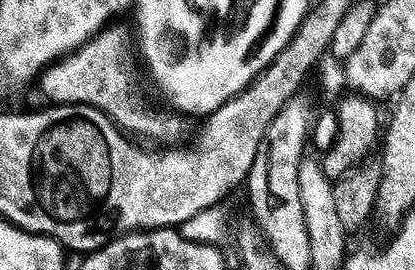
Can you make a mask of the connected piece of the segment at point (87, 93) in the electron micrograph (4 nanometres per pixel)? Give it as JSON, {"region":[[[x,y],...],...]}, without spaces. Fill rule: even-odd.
{"region":[[[119,24],[104,28],[103,32],[97,34],[87,45],[55,62],[38,78],[37,85],[43,88],[48,102],[57,105],[92,105],[132,138],[144,137],[147,140],[144,142],[147,143],[160,141],[160,146],[174,146],[182,142],[179,140],[182,139],[188,122],[178,112],[158,113],[146,105],[143,81],[139,78],[141,61],[133,48],[133,33]]]}

